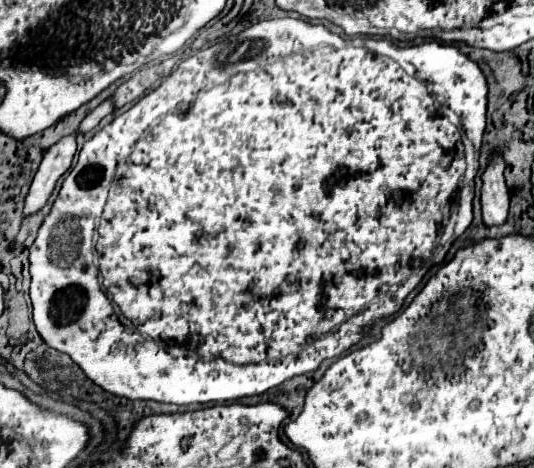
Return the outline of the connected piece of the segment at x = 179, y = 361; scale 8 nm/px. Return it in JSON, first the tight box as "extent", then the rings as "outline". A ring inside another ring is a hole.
{"extent":[30,18,488,406],"outline":[[[298,18],[264,20],[252,24],[238,36],[216,42],[210,48],[202,48],[194,56],[182,60],[178,68],[158,88],[142,96],[130,110],[118,114],[108,126],[98,130],[82,146],[76,166],[64,178],[58,198],[54,200],[50,214],[44,218],[38,230],[38,238],[30,248],[30,276],[32,276],[30,298],[34,308],[34,324],[42,340],[50,348],[68,354],[84,370],[84,374],[106,392],[130,400],[136,398],[156,400],[176,406],[228,402],[228,400],[238,400],[242,396],[258,396],[274,386],[280,386],[292,376],[314,372],[322,360],[340,356],[346,348],[356,344],[360,340],[364,326],[370,326],[374,320],[390,316],[400,308],[402,300],[422,280],[425,271],[420,268],[420,264],[424,258],[430,258],[434,254],[434,248],[438,244],[438,234],[442,232],[454,208],[456,196],[458,196],[458,204],[456,204],[457,222],[454,235],[459,237],[470,226],[473,220],[474,178],[479,168],[478,148],[482,144],[486,127],[486,94],[488,94],[486,78],[480,72],[478,64],[466,58],[464,54],[460,54],[458,48],[450,44],[426,42],[420,46],[406,48],[387,39],[368,38],[364,41],[359,39],[354,41],[343,34],[339,35],[339,29],[339,26],[333,24],[333,31],[330,31],[320,24],[316,26],[306,24]],[[442,100],[454,114],[458,114],[460,126],[454,126],[446,116],[442,116]],[[458,128],[462,128],[460,138],[463,141],[464,154],[462,150],[458,152],[456,146]],[[98,216],[100,216],[98,236],[94,240]],[[94,250],[98,254],[96,256],[98,268],[92,262]],[[356,314],[360,314],[362,320],[348,320],[350,316]],[[142,322],[150,322],[150,328],[140,328],[138,325]]]}

